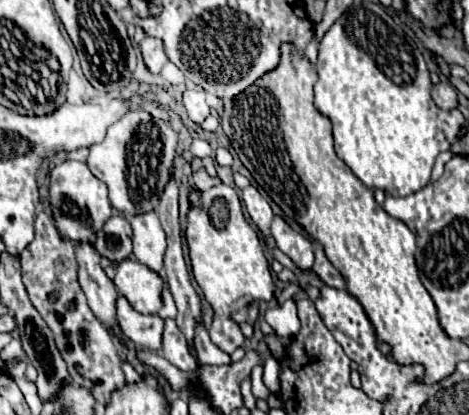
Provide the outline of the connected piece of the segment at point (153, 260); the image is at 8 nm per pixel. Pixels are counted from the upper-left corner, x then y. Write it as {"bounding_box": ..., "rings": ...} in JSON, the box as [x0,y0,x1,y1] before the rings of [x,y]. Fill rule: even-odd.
{"bounding_box":[131,212,165,278],"rings":[[[155,212],[131,218],[133,226],[133,256],[137,262],[145,264],[149,270],[165,278],[163,274],[163,256],[165,256],[165,232],[161,230],[159,218]]]}

